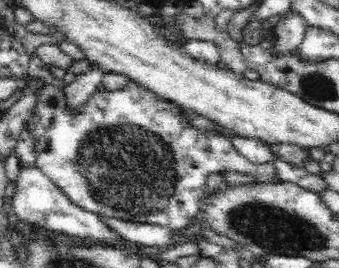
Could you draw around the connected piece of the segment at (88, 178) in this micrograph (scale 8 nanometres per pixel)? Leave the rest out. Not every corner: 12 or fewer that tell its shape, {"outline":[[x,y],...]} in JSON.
{"outline":[[139,83],[40,84],[36,166],[97,216],[184,229],[208,175],[276,181]]}

